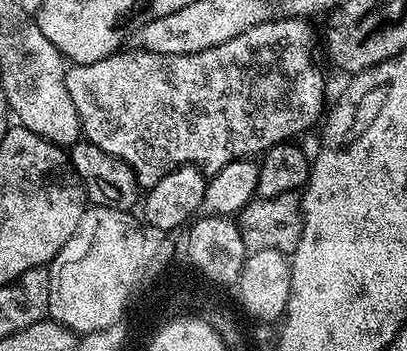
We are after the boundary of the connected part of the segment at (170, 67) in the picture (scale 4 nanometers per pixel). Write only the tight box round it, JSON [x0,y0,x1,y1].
[65,16,325,188]

